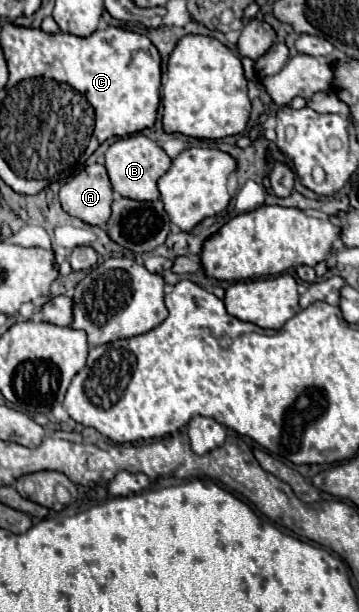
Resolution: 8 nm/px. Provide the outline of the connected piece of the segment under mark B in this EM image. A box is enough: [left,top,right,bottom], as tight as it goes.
[106,135,172,201]

